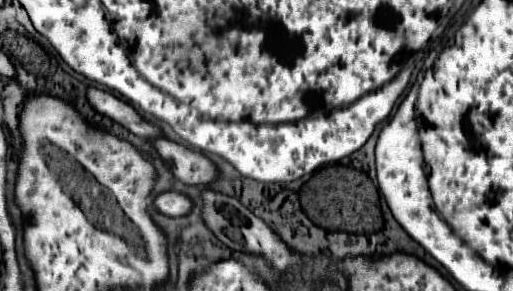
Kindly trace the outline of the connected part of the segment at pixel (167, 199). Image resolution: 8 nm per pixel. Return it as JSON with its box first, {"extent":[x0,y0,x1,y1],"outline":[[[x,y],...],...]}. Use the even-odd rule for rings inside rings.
{"extent":[156,190,192,216],"outline":[[[172,190],[172,192],[164,192],[164,194],[160,194],[160,196],[156,196],[156,208],[162,212],[162,214],[166,214],[166,216],[186,216],[186,214],[190,214],[190,210],[192,210],[192,200],[186,196],[186,194],[182,194],[182,192],[176,192],[176,190]]]}

